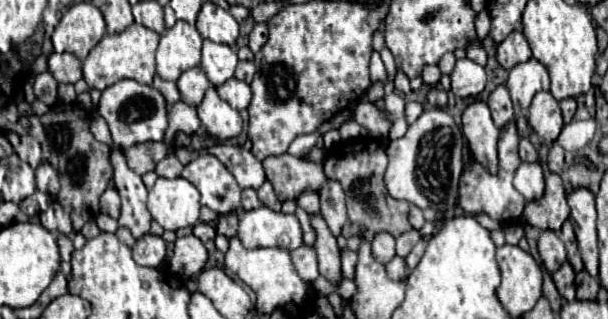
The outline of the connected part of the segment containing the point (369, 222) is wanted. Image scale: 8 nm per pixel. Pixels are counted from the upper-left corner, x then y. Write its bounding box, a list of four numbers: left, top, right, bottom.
[325,138,411,238]

